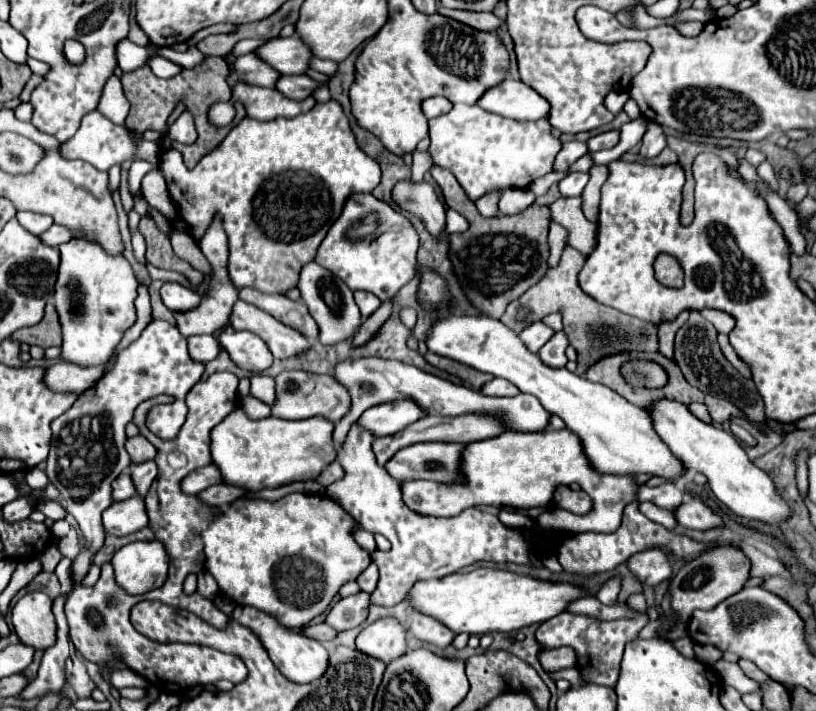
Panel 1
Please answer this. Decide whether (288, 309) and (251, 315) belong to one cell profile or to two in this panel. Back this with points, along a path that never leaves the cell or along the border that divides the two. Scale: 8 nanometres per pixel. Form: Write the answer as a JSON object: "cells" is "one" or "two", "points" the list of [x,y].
{"cells":"two","points":[[238,299],[254,304],[267,314],[271,314],[279,322],[298,330],[311,344]]}

